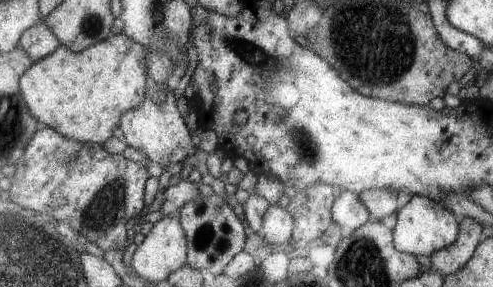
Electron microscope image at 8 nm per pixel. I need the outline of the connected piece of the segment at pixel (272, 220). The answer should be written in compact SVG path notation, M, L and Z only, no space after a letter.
M269 204L263 215L262 226L258 232L261 239L270 244L287 245L291 240L294 217L277 204Z

